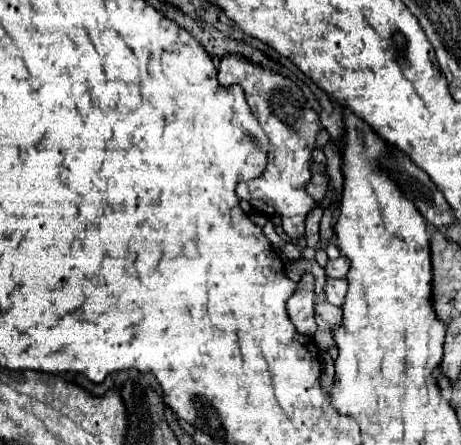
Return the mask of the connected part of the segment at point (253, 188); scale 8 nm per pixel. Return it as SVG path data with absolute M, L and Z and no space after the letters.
M236 55L222 57L218 69L218 81L224 85L242 87L252 113L260 121L270 141L266 171L258 179L240 183L236 187L236 195L252 203L264 215L270 217L278 215L282 219L284 233L290 235L292 239L300 239L304 235L304 221L308 213L318 207L316 201L306 193L306 185L310 179L308 163L312 159L316 135L322 129L318 115L306 107L306 99L300 87L296 87L290 79L266 71L260 65L246 61L244 57L236 57Z

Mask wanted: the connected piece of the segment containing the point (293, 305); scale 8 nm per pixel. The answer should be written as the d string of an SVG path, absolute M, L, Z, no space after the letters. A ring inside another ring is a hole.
M304 273L296 283L294 295L286 303L290 321L294 323L300 335L314 335L316 321L314 321L314 277Z

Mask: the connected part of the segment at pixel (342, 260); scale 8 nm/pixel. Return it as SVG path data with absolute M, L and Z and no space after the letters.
M338 257L338 259L334 259L334 261L328 261L328 265L326 265L326 273L328 273L328 277L346 277L346 273L348 273L348 269L350 269L350 263L348 263L348 259L346 257Z

